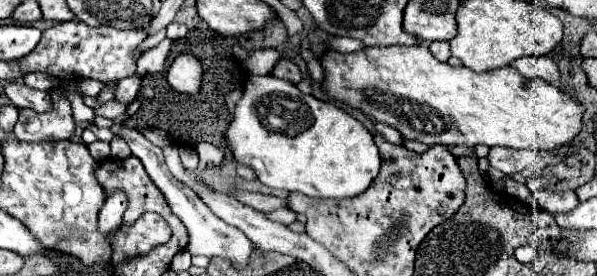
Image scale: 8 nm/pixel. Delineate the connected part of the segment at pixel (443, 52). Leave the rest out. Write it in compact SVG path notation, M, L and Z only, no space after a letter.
M442 41L442 43L430 43L430 53L438 61L448 61L448 57L450 57L450 45L446 41Z

